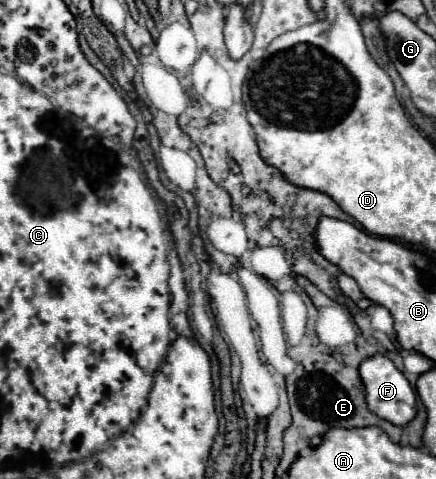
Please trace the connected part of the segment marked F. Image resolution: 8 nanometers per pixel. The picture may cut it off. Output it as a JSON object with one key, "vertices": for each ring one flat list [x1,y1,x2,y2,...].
{"vertices":[[375,354,373,358,367,358,361,366,361,380,365,382,365,390,367,390,367,406,369,410,373,410,373,414,397,424,397,426,405,426,407,422,411,422,415,418,415,402,417,396,409,384,409,380,401,374,401,370,395,368,395,364,383,356,383,354]]}

